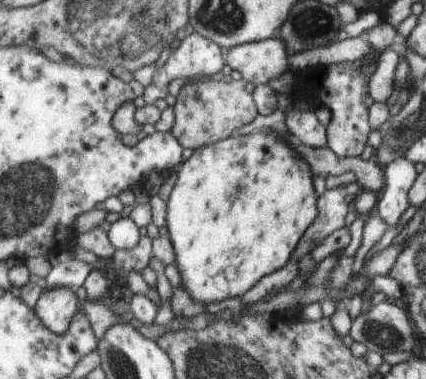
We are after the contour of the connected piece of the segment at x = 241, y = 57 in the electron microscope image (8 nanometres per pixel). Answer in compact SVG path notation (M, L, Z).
M280 36L270 37L265 41L251 42L230 48L227 61L233 70L238 70L242 79L258 84L268 84L270 80L276 80L288 70L288 46Z

